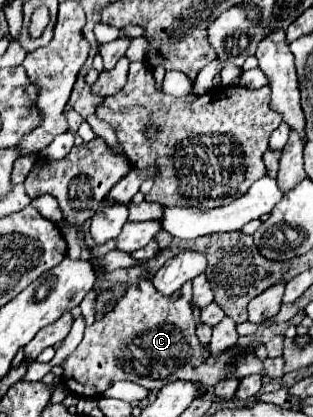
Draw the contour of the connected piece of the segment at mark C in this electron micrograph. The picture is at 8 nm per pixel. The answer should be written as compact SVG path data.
M148 280L132 284L126 296L114 306L114 310L110 310L108 314L104 314L102 320L96 320L92 326L86 328L78 348L62 364L62 378L66 388L74 394L90 398L100 396L118 380L130 380L148 390L158 390L162 386L162 380L178 378L200 380L206 386L214 386L228 374L226 368L232 368L232 372L240 378L264 370L270 378L284 376L282 356L264 360L250 352L242 356L242 352L238 352L242 350L240 344L232 346L222 356L210 356L208 360L204 360L206 348L194 334L194 318L188 298L192 298L192 280L188 280L178 292L170 296L160 294Z

